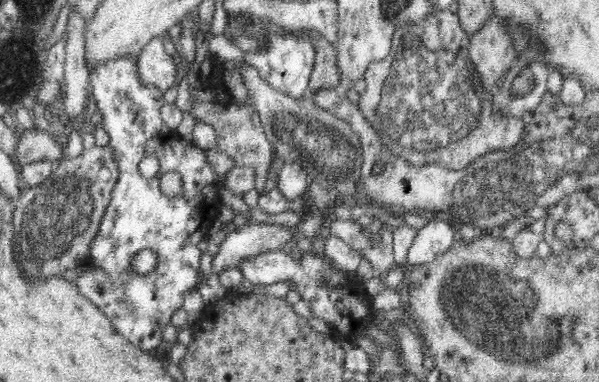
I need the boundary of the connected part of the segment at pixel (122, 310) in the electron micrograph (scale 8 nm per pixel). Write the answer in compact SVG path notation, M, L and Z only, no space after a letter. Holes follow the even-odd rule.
M117 53L116 57L101 60L89 68L89 100L93 100L90 114L97 113L101 132L109 135L109 150L117 158L118 179L115 183L108 207L106 208L99 234L95 236L89 248L91 262L95 268L91 274L85 274L76 279L78 291L98 306L106 318L116 326L117 331L138 348L146 353L163 355L165 342L163 330L171 324L173 314L183 308L183 293L199 284L200 242L206 237L210 226L218 216L221 216L221 178L213 169L213 152L209 148L198 148L197 144L187 143L179 136L176 129L164 124L160 110L166 102L164 91L143 83L137 69L137 53ZM145 156L157 156L159 170L152 179L147 179L139 173L139 162ZM165 172L178 172L182 178L182 193L167 196L159 188L159 178ZM141 249L151 249L157 253L157 268L149 274L139 275L130 265L131 257Z

